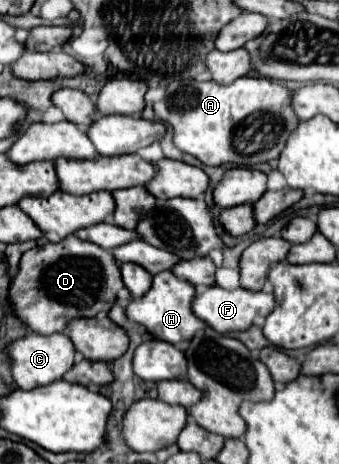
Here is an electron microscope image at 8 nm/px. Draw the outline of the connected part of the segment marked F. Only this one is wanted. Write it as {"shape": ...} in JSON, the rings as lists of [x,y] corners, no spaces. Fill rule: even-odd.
{"shape":[[[210,286],[206,292],[198,294],[194,298],[194,304],[192,304],[194,314],[198,318],[202,318],[210,328],[214,328],[220,334],[248,330],[254,324],[256,316],[264,316],[266,318],[274,310],[274,306],[276,306],[276,302],[274,302],[272,294],[252,292],[252,290],[244,290],[244,288],[226,290],[226,288],[220,288],[220,286]]]}

